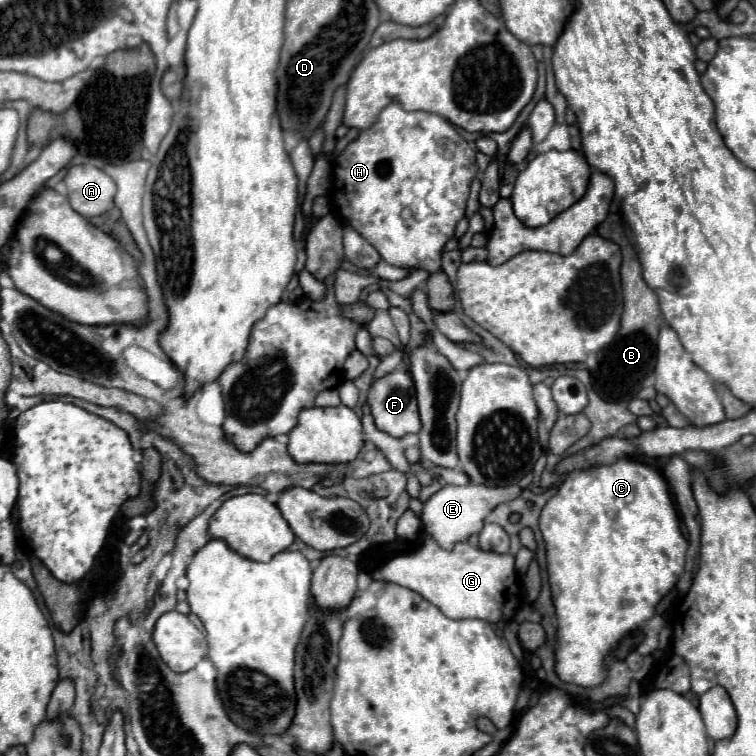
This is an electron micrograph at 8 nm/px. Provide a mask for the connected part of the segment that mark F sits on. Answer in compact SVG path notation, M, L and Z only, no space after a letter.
M393 371L383 379L377 379L369 387L367 403L371 407L371 415L375 419L377 429L389 433L391 437L403 437L407 433L419 433L421 421L417 413L417 399L415 399L415 387L411 381L411 375L407 371Z

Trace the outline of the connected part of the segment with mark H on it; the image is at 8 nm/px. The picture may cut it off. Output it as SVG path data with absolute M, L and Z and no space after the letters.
M387 105L377 121L359 133L345 151L333 161L333 193L331 201L341 219L357 229L379 255L395 267L425 269L429 273L441 271L441 249L453 237L455 225L465 217L465 203L471 181L477 177L475 149L463 139L457 129L435 113L405 111L401 105Z

